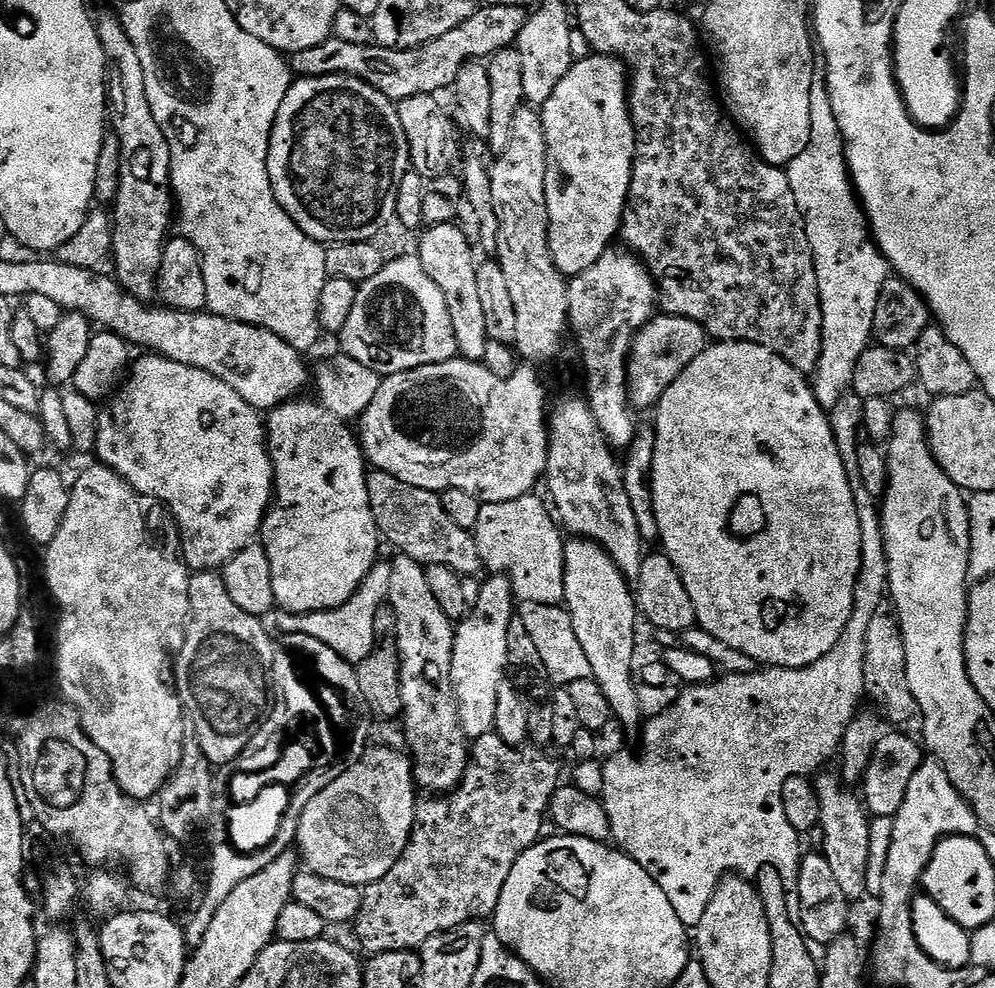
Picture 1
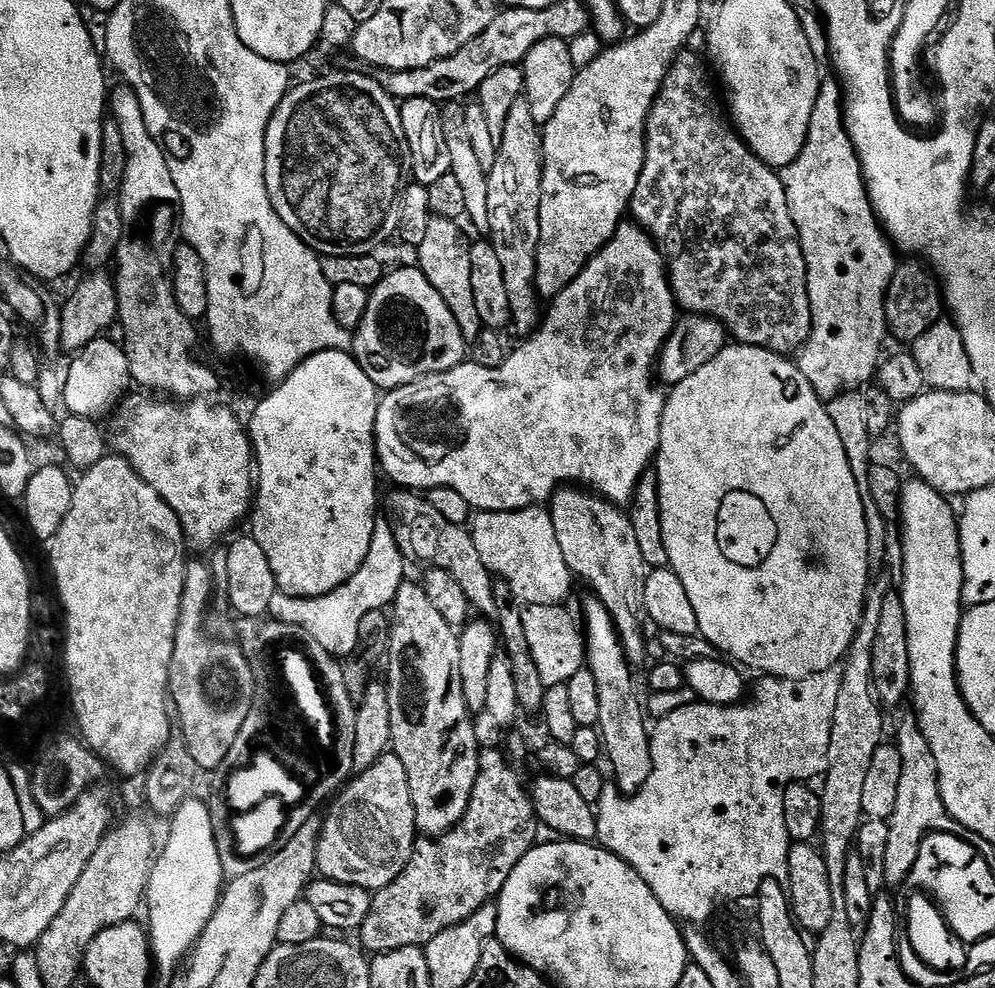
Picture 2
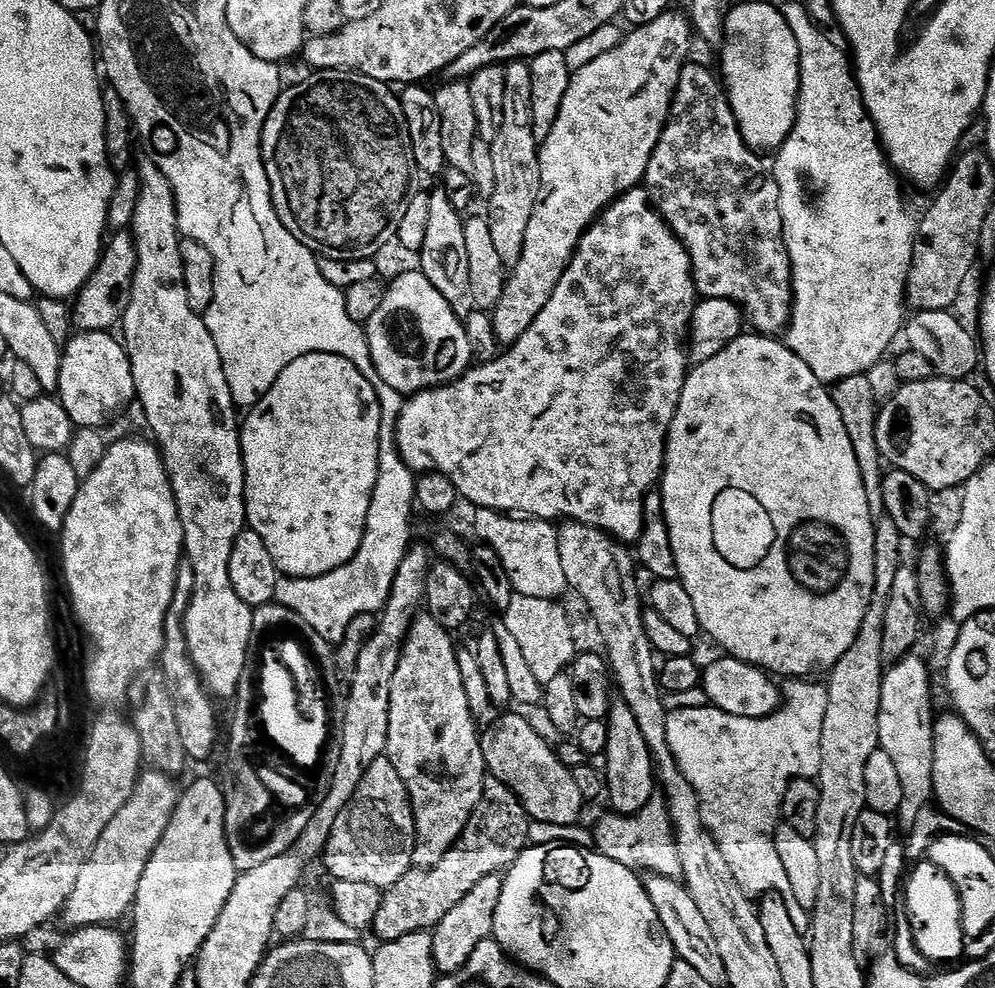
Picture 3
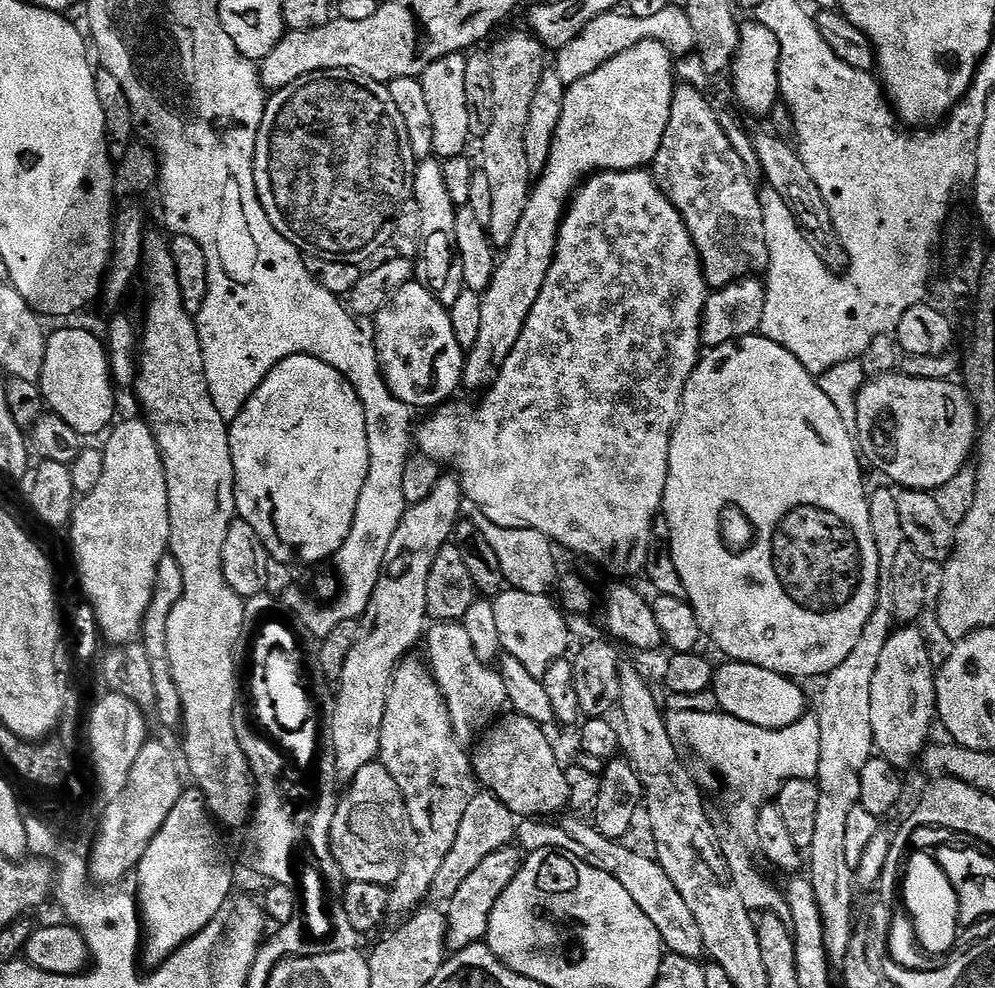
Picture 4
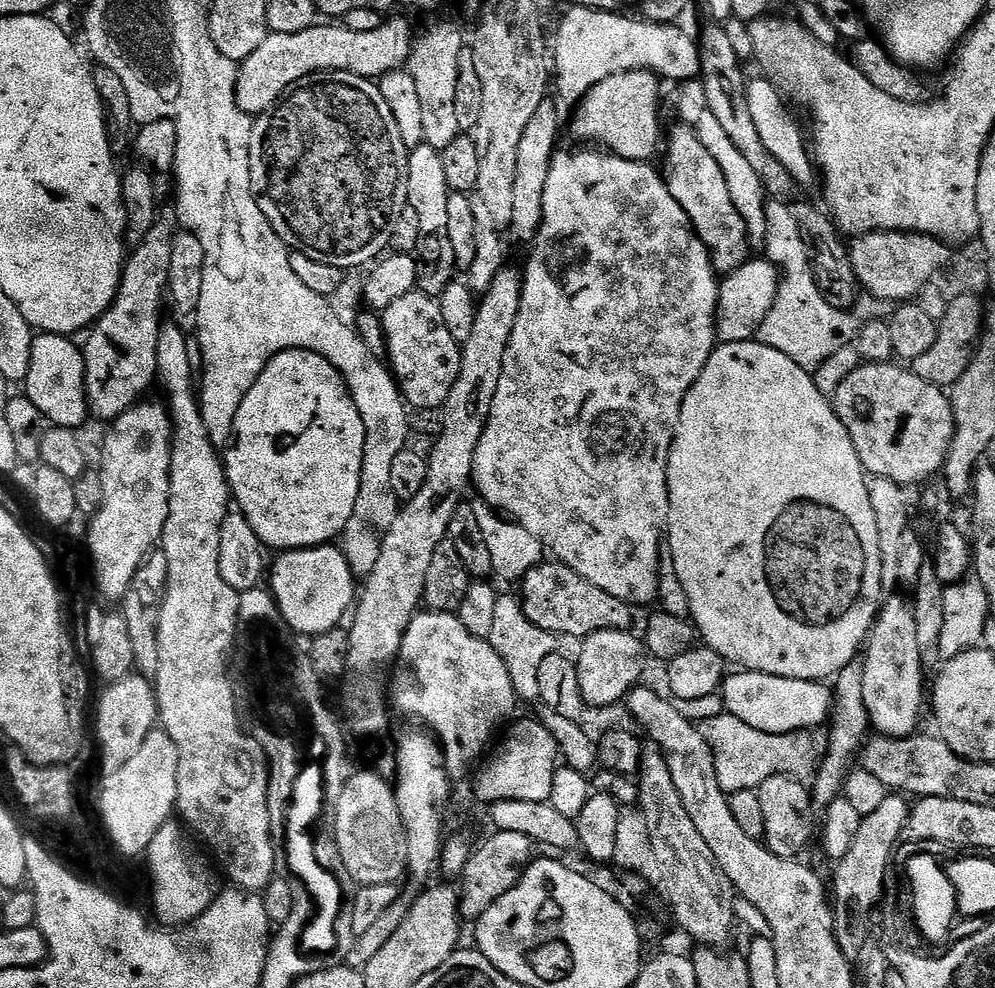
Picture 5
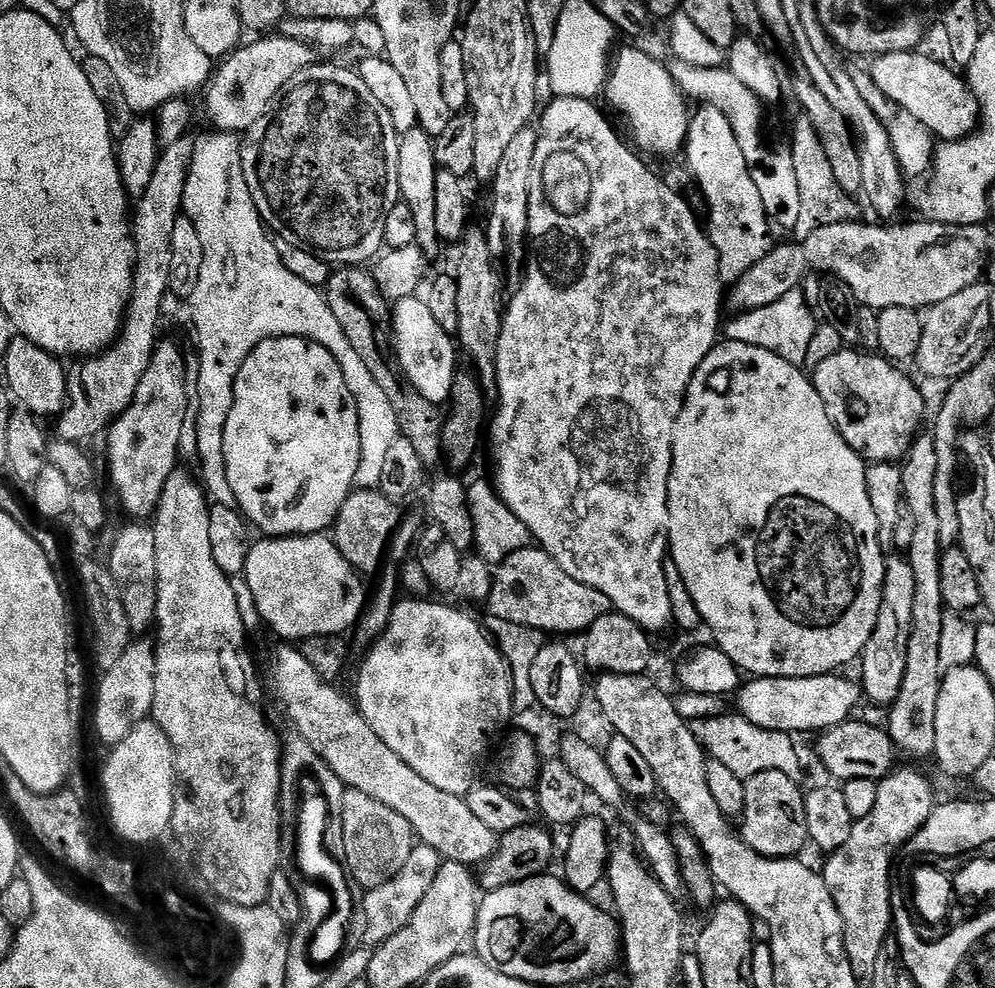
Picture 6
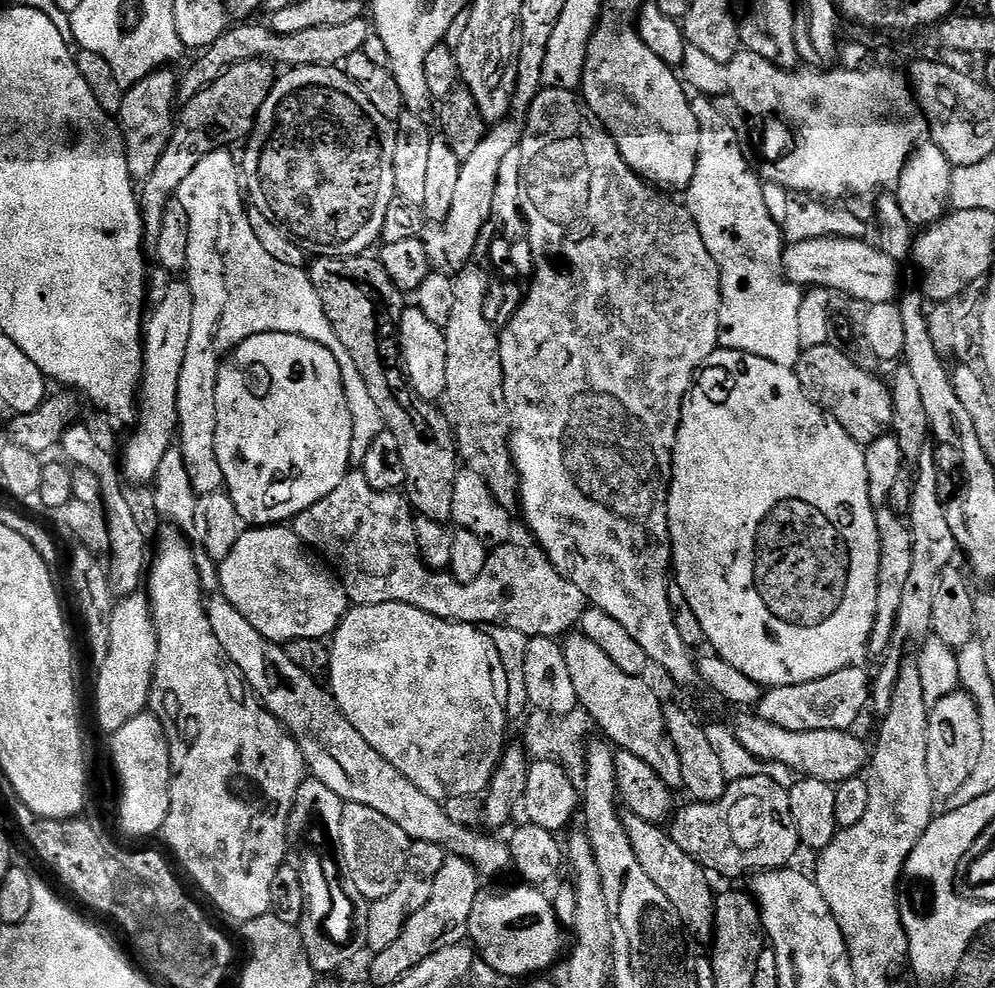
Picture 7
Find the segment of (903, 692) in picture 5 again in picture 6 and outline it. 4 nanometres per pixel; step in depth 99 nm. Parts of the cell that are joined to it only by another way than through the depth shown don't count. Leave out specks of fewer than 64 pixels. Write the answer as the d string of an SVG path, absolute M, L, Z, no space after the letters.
M889 555L885 562L885 585L880 588L880 609L874 634L866 642L862 653L864 680L862 692L876 704L890 706L902 690L902 678L906 675L906 650L910 642L912 615L914 614L914 570L903 555Z

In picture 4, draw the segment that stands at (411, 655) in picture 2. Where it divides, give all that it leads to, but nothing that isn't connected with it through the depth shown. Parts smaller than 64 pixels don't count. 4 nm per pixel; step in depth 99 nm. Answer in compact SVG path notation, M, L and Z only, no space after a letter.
M412 659L401 660L392 676L378 757L394 782L398 782L404 799L406 828L410 833L400 873L388 894L388 912L400 917L417 911L429 899L434 878L438 878L438 870L442 870L442 862L450 852L462 814L478 795L471 755L467 751L464 753L456 737L452 714L436 684L436 677L423 659Z

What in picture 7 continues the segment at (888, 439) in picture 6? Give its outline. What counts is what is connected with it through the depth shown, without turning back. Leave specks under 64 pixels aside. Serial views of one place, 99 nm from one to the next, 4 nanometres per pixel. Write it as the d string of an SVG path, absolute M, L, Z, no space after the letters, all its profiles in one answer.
M829 342L816 346L813 349L801 351L800 360L794 369L796 377L800 379L800 385L804 391L832 417L844 427L853 438L862 446L867 446L875 442L879 436L885 435L892 426L892 394L887 383L879 380L880 376L875 372L867 372L859 369L843 353L840 346Z

